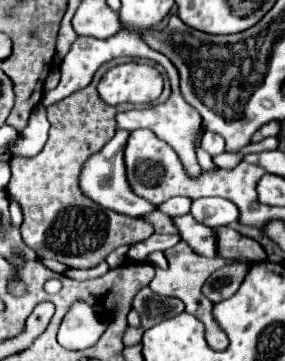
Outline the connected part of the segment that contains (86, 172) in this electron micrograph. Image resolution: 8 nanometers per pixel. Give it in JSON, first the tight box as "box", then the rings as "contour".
{"box":[81,129,157,217],"contour":[[[119,129],[115,133],[115,137],[99,153],[95,153],[83,165],[83,171],[81,171],[81,189],[83,189],[83,193],[87,197],[93,197],[93,201],[99,203],[105,209],[113,209],[117,213],[131,215],[131,217],[143,217],[143,215],[155,211],[157,205],[151,205],[143,197],[135,195],[133,189],[131,189],[131,185],[129,185],[129,181],[127,181],[127,175],[125,175],[125,139],[129,139],[129,131]]]}

